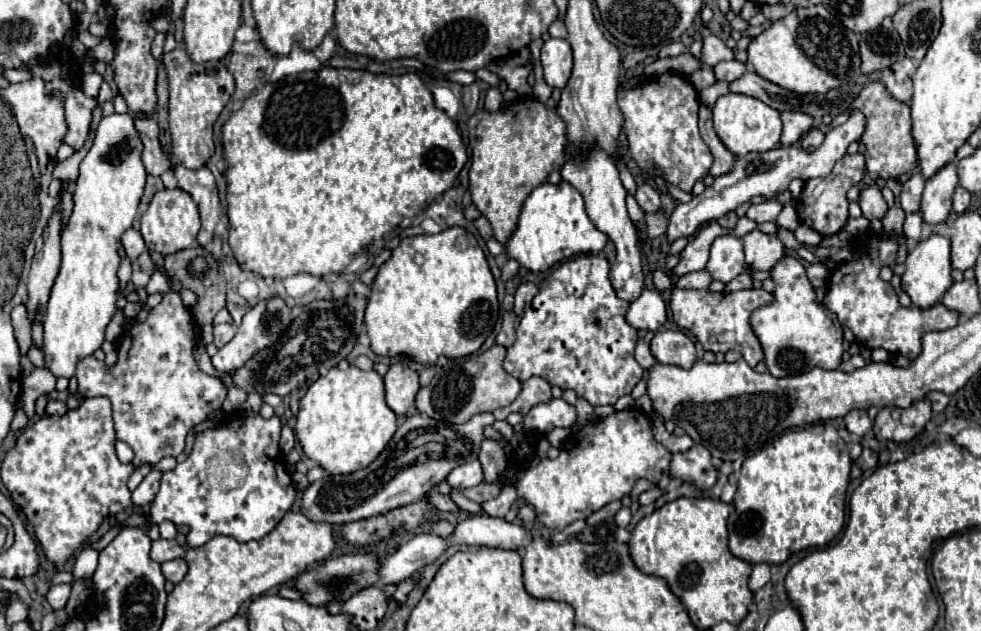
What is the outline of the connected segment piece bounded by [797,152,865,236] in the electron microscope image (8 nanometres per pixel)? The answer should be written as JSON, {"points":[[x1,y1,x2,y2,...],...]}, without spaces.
{"points":[[845,154,835,168,831,170,829,176,825,178,813,178,807,180,803,186,803,192,797,200,797,212,803,224,811,226,815,232,819,232,821,236,829,236,829,234,837,234,847,218,849,218,849,200,847,200,847,190,855,184,859,184,865,176,865,156,863,154]]}

